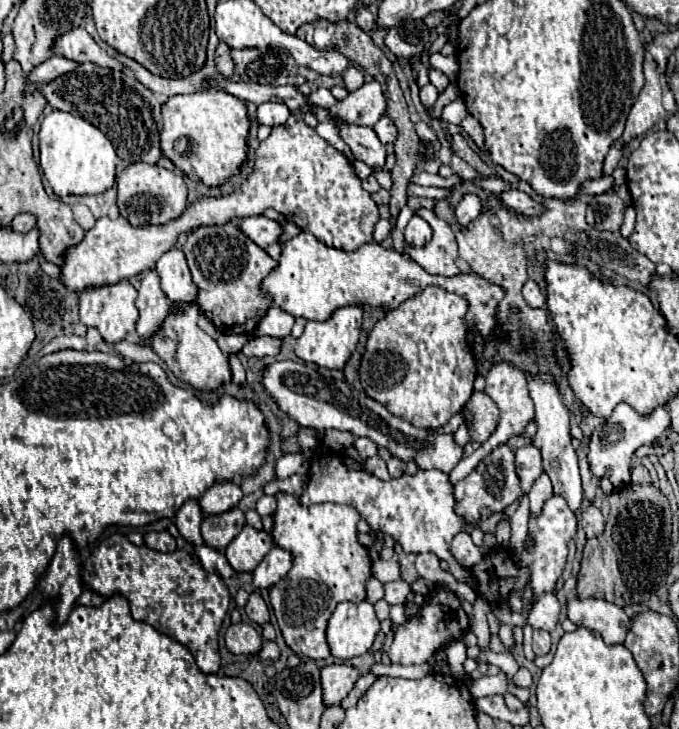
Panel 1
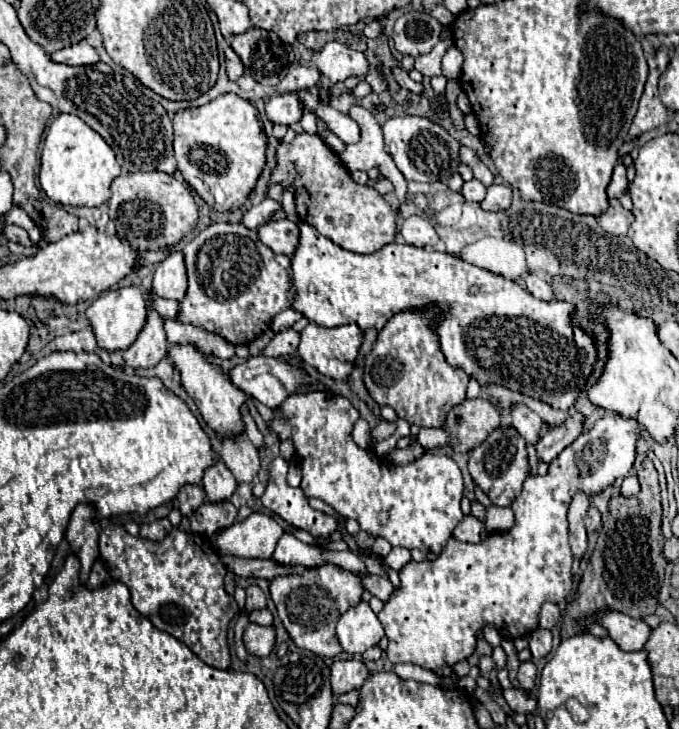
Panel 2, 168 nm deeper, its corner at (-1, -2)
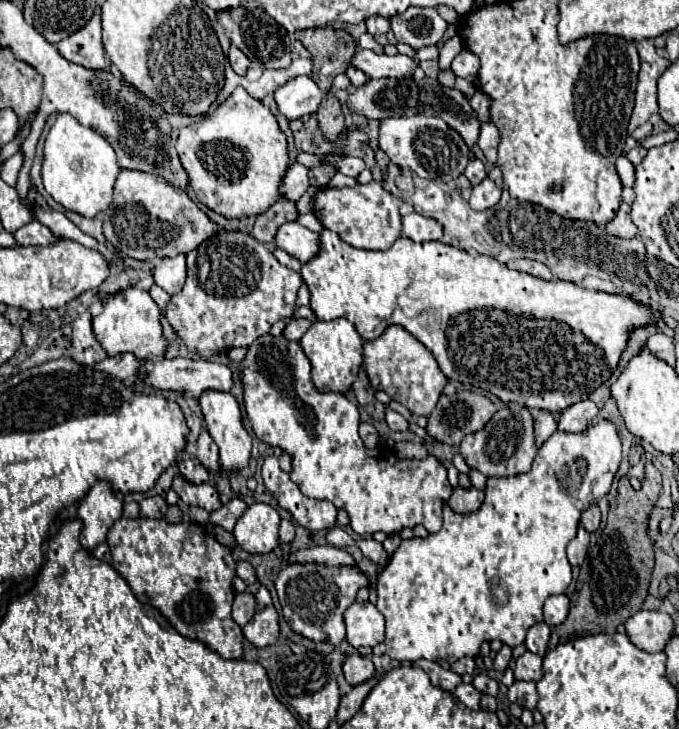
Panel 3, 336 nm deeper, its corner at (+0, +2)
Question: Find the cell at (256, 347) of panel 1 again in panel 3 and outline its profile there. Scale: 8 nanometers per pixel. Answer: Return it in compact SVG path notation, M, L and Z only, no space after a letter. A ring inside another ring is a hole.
M292 319L288 325L286 325L286 329L284 329L284 337L288 339L288 341L300 341L300 337L306 333L306 329L310 327L310 323L312 321L308 321L308 319Z

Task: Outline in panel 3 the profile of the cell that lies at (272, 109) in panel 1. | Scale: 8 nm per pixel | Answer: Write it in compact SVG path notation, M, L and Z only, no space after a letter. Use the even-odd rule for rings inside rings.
M296 77L290 79L286 85L278 87L274 91L274 99L278 105L278 111L290 121L290 119L300 119L302 115L312 115L316 113L320 101L322 101L322 91L310 77Z

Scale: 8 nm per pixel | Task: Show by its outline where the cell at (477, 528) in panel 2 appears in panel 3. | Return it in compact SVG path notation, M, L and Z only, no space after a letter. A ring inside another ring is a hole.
M454 489L454 495L450 497L448 505L454 513L460 513L460 515L470 515L470 513L476 513L484 503L484 491L478 491L478 489Z

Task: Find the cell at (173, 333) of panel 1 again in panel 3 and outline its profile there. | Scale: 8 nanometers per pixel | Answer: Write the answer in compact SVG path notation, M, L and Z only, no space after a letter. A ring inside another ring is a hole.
M204 391L198 397L204 421L206 421L206 429L212 435L214 443L220 449L220 465L222 469L232 469L238 471L242 467L248 465L250 459L250 449L252 449L252 437L248 435L248 431L242 425L242 411L240 411L240 403L234 399L232 393L226 391Z

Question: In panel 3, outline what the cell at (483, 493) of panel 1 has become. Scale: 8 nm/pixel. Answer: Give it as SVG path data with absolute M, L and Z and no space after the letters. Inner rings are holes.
M518 403L502 407L500 411L494 413L494 417L486 423L482 431L476 431L464 437L460 445L460 453L470 469L476 469L486 477L500 479L500 477L516 477L520 473L528 473L536 457L536 445L534 445L534 433L532 433L532 413Z

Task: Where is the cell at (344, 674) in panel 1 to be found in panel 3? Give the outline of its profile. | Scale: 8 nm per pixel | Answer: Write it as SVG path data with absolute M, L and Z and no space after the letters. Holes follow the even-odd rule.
M348 655L346 661L344 661L344 677L350 685L360 685L368 679L374 677L374 665L368 657L362 657L362 655Z

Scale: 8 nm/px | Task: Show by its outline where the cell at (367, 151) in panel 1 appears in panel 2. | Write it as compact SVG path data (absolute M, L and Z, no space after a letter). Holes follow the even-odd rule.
M297 91L297 95L305 103L305 107L309 111L315 111L315 115L323 123L327 123L329 131L335 133L345 145L359 141L359 125L351 117L341 115L337 109L333 109L329 103L319 101L319 97L313 95L313 93L309 93L309 91Z

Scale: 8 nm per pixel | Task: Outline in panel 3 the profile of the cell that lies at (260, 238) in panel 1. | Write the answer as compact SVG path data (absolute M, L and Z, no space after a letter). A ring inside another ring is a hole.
M294 221L294 223L284 223L278 229L274 243L276 243L276 247L284 249L288 255L292 255L300 263L304 263L316 255L316 249L318 249L316 237L318 237L318 233L312 233L310 229L306 229Z

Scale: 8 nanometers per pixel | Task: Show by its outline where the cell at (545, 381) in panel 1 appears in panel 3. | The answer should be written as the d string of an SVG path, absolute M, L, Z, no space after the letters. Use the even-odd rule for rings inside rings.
M578 525L578 531L576 531L576 537L568 543L568 561L570 565L580 565L586 557L586 551L588 551L588 541L590 541L590 533Z

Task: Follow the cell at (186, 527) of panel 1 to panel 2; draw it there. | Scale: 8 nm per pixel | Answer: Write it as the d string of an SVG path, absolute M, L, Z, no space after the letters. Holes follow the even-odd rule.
M183 485L181 493L177 493L177 507L183 515L189 515L205 501L203 485Z

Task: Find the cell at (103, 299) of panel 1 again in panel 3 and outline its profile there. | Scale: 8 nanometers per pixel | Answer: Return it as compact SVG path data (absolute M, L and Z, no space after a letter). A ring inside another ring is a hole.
M130 285L120 289L112 299L104 303L102 313L92 319L92 329L98 343L108 355L130 351L130 353L136 353L136 357L140 359L158 359L164 355L168 347L168 343L162 337L160 319L162 319L160 309L152 301L152 297L146 291Z

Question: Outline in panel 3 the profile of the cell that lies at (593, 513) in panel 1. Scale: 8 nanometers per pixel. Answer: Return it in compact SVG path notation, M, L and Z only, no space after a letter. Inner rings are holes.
M590 505L590 507L582 513L580 523L584 525L584 529L588 529L588 533L596 531L598 525L600 525L600 509L598 509L598 505Z

